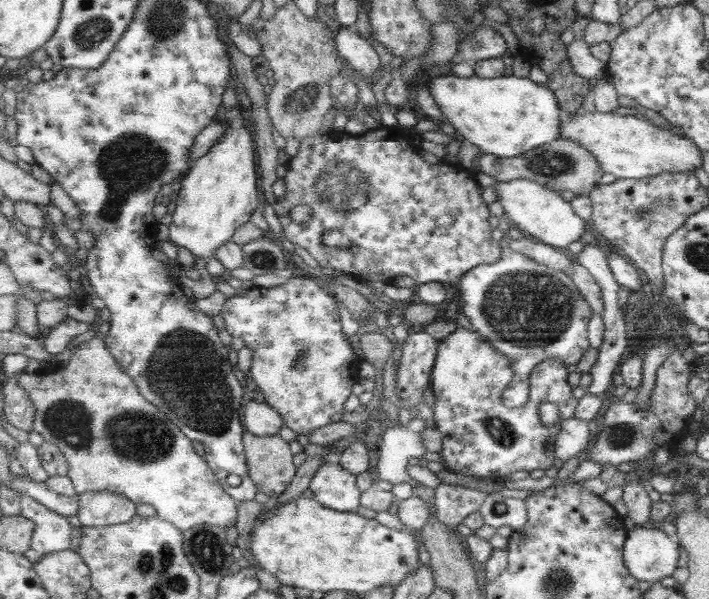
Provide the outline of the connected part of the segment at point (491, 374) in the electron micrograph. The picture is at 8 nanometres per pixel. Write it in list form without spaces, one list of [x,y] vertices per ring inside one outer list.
[[[459,327],[441,340],[431,375],[435,428],[443,435],[439,454],[444,464],[439,463],[438,468],[485,480],[496,480],[497,474],[505,476],[517,470],[549,470],[556,458],[554,442],[562,423],[545,426],[539,408],[543,402],[555,403],[563,422],[577,416],[580,400],[573,398],[568,365],[559,359],[545,360],[531,372],[527,404],[509,408],[505,406],[504,392],[515,378],[513,361],[483,338],[473,327]]]

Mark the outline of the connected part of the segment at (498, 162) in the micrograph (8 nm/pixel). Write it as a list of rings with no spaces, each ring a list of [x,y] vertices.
[[[557,139],[552,143],[541,145],[533,151],[513,158],[495,156],[493,154],[479,155],[480,172],[498,181],[528,178],[545,185],[558,193],[567,195],[589,195],[606,172],[591,151],[572,140]]]

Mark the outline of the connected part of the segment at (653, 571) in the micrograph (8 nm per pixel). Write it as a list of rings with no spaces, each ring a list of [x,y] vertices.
[[[634,526],[628,530],[628,538],[624,540],[624,565],[635,580],[654,583],[671,576],[677,566],[677,556],[678,544],[671,542],[669,536],[665,536],[660,529],[649,530]]]

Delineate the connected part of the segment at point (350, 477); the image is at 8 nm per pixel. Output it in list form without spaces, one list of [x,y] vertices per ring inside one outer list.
[[[323,463],[311,481],[314,500],[339,512],[357,512],[362,492],[357,486],[358,475],[349,472],[339,463]]]

